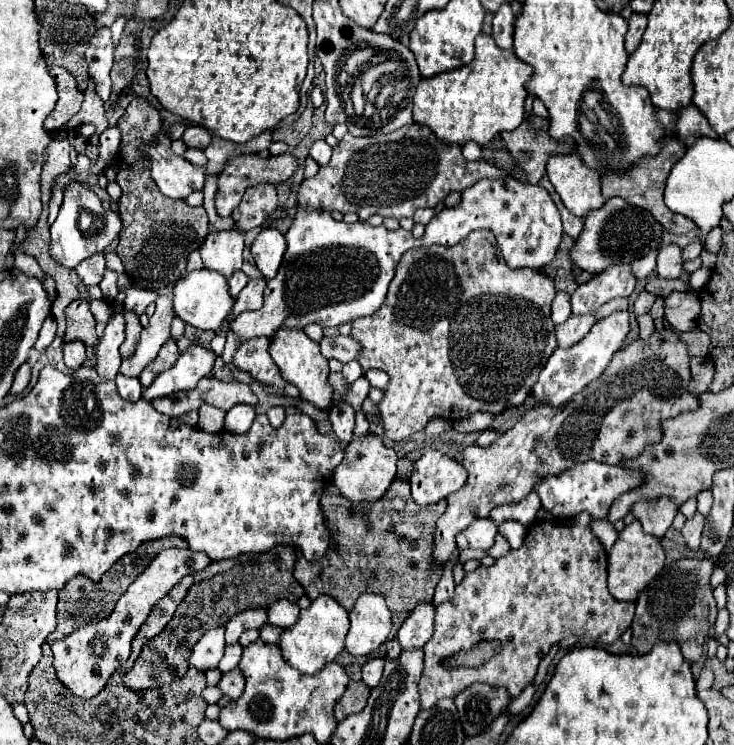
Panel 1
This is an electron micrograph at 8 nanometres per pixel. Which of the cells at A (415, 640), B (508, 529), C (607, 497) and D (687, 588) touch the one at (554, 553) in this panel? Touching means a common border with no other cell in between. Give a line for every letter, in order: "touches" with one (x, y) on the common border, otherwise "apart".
A: touches (433, 628)
B: touches (524, 539)
C: touches (576, 515)
D: touches (633, 614)

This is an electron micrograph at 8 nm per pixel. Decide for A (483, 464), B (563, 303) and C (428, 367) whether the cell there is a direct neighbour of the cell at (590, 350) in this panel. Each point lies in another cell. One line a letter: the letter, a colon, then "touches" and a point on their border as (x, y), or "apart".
A: touches (585, 388)
B: apart
C: touches (542, 369)

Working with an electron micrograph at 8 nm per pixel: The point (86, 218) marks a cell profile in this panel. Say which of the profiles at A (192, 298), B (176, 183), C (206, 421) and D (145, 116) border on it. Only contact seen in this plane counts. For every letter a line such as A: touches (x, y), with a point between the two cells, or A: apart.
A: apart
B: apart
C: apart
D: touches (121, 224)

